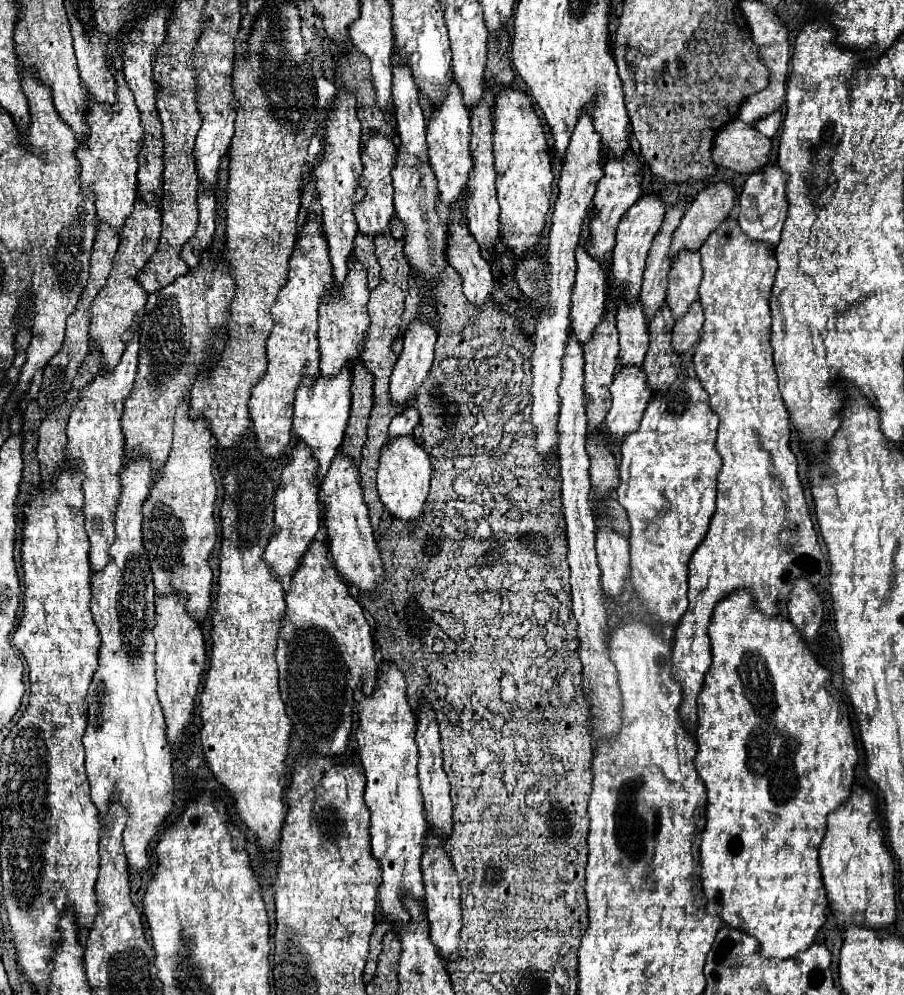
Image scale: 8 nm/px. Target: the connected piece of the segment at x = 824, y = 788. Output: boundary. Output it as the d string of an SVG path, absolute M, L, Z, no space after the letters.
M734 591L726 599L722 599L712 615L712 623L708 629L712 641L712 667L704 679L704 687L698 695L698 727L696 727L696 741L698 753L694 759L698 777L706 785L708 793L708 809L706 809L706 827L702 831L702 889L706 895L706 913L712 915L712 905L720 905L720 919L724 927L738 929L746 935L752 935L760 943L762 957L768 959L792 959L804 949L808 949L818 929L826 921L826 891L822 885L822 873L818 867L818 847L826 835L828 815L836 811L852 791L854 783L854 767L858 761L858 751L854 743L854 733L848 721L848 713L840 713L840 701L834 697L832 685L828 681L828 671L820 667L810 653L808 645L798 637L794 625L782 617L766 617L760 611L752 609L752 595L748 591Z

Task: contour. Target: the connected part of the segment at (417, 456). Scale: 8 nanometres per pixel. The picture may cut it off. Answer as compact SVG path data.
M398 437L382 447L376 481L378 481L378 495L392 517L404 523L420 521L430 489L430 471L432 465L428 453L414 441L414 437Z

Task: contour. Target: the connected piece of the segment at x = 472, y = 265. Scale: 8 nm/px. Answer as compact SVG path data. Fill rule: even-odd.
M464 225L450 227L450 267L462 275L462 289L466 299L476 309L482 309L482 305L486 305L492 297L492 269L482 259L478 243Z

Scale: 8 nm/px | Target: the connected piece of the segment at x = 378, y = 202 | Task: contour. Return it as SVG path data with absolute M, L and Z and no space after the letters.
M374 133L374 137L370 137L370 141L362 149L362 163L364 163L362 185L366 185L366 201L362 201L362 205L356 205L354 215L358 221L360 233L378 235L388 229L388 223L394 215L394 205L392 205L392 169L396 165L394 143L388 137Z

